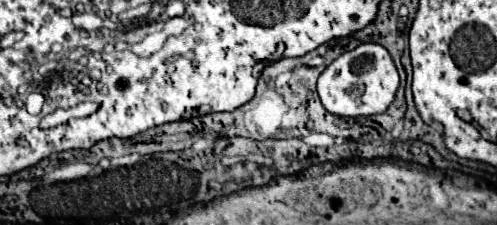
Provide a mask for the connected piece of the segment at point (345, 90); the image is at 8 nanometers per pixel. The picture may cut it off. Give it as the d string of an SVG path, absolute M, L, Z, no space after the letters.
M362 43L334 59L318 77L318 95L326 111L342 117L378 115L388 109L398 89L398 71L390 53L378 43Z

